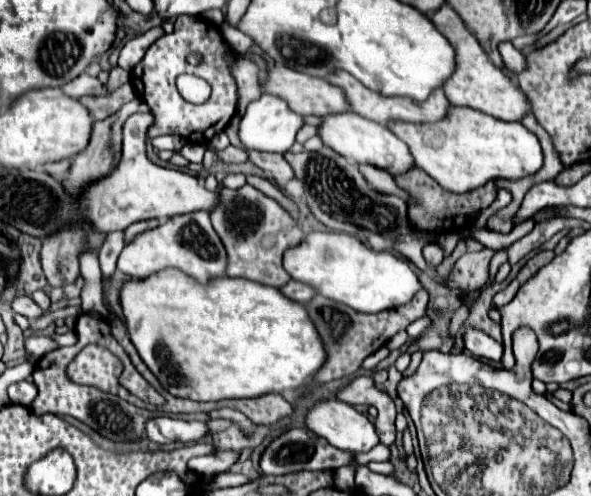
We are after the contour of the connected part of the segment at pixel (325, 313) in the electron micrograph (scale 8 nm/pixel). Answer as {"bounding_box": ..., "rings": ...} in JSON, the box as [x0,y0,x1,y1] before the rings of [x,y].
{"bounding_box":[306,290,430,382],"rings":[[[420,290],[414,296],[414,302],[408,302],[404,306],[384,310],[384,312],[378,312],[378,314],[362,314],[362,312],[356,312],[356,310],[348,308],[346,304],[338,304],[330,298],[324,298],[324,296],[314,296],[314,300],[306,304],[306,310],[308,310],[310,318],[314,320],[318,332],[324,340],[324,346],[328,350],[326,366],[322,366],[322,370],[314,376],[314,380],[316,382],[330,382],[330,380],[354,376],[360,370],[364,358],[374,354],[380,346],[384,346],[382,340],[384,342],[390,340],[400,330],[406,330],[410,326],[410,322],[426,316],[428,300],[430,300],[428,292]]]}

